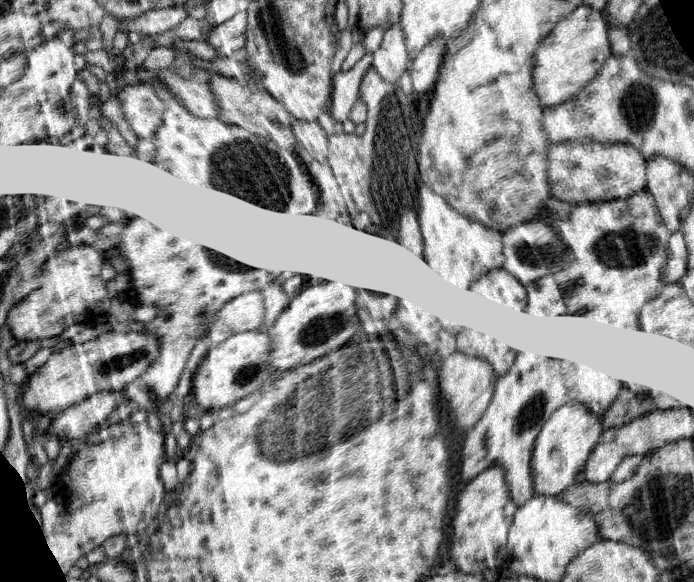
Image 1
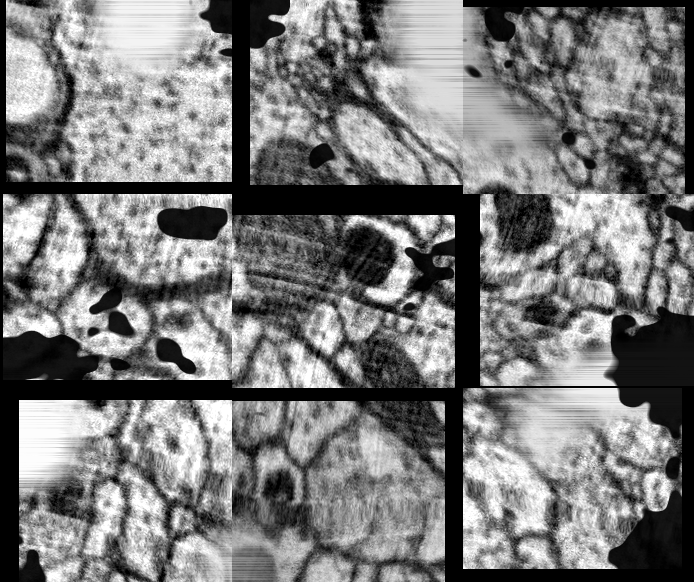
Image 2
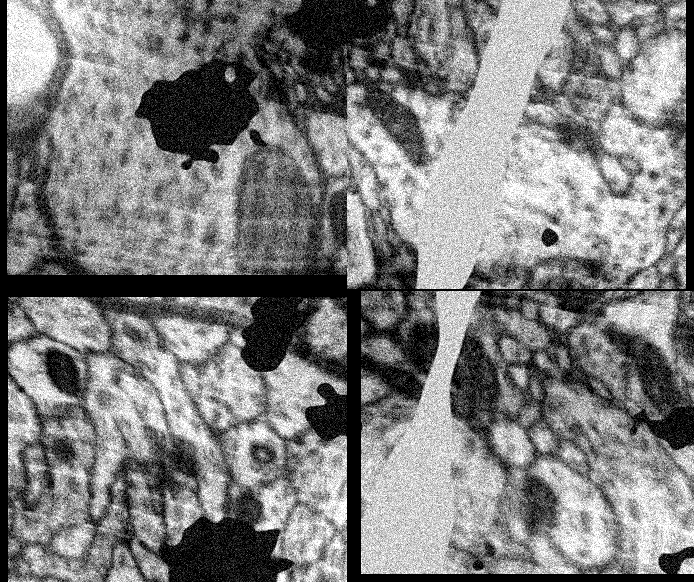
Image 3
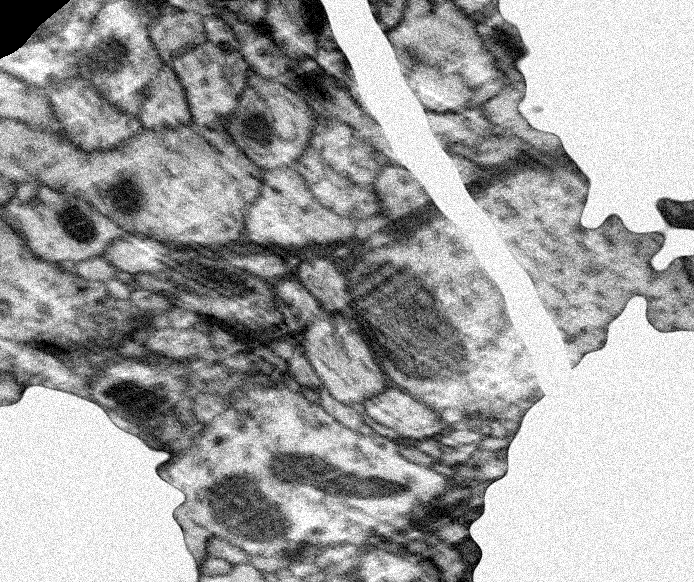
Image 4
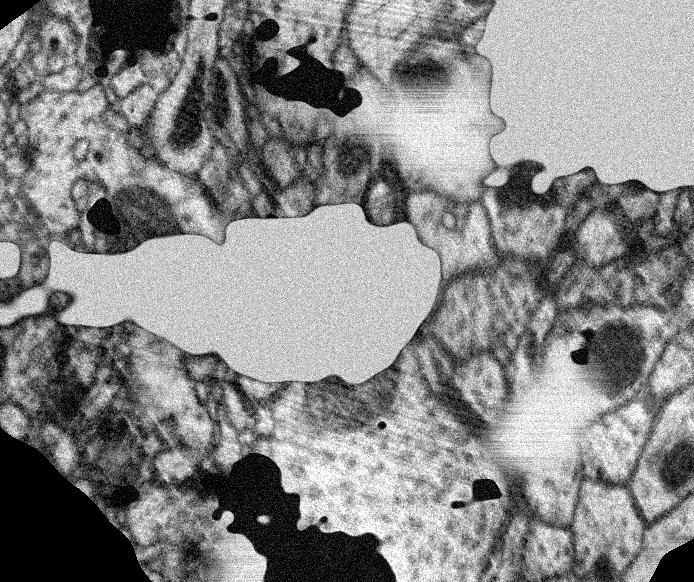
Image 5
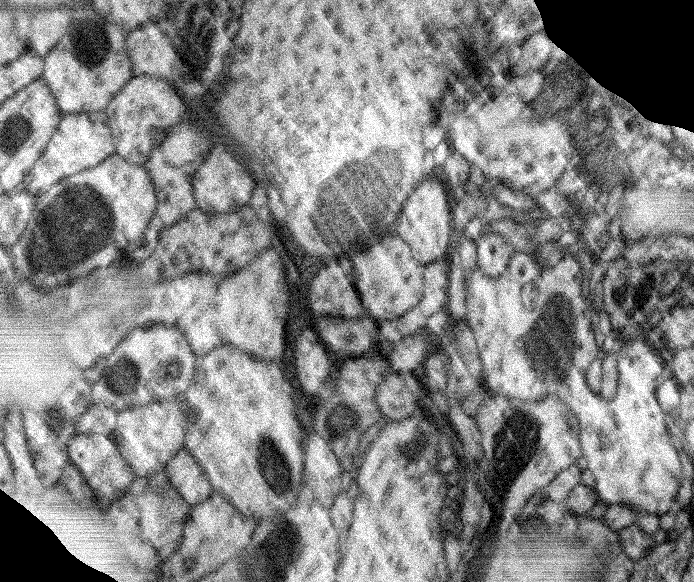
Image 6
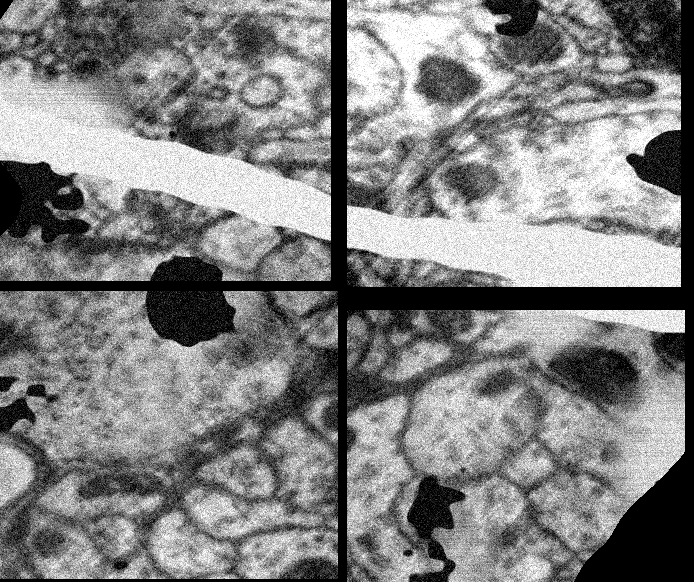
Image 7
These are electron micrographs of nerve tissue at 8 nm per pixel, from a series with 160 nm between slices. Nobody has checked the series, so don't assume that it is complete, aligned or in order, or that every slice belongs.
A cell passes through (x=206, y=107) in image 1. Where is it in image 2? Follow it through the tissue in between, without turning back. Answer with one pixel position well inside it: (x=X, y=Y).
(x=570, y=261)

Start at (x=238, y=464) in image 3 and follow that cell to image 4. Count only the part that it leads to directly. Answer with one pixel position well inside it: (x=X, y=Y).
(x=271, y=124)

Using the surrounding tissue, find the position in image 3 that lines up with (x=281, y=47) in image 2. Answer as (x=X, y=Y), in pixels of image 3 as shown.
(x=259, y=31)

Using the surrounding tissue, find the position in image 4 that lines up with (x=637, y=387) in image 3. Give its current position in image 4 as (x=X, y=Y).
(x=21, y=370)

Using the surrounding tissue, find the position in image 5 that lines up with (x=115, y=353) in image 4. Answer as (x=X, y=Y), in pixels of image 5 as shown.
(x=256, y=103)

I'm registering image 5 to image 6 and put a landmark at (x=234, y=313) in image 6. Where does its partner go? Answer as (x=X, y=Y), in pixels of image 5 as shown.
(x=454, y=243)

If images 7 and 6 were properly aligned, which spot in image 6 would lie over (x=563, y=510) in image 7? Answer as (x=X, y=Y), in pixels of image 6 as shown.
(x=148, y=503)

